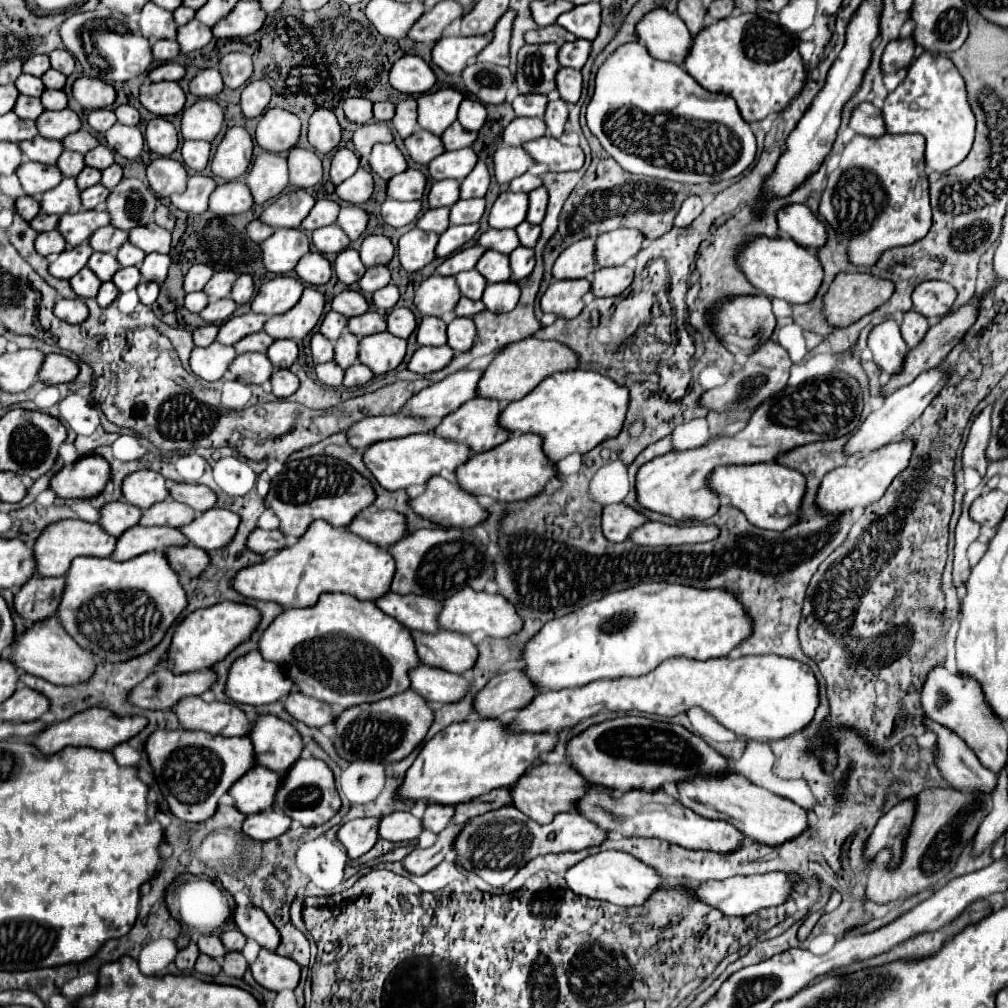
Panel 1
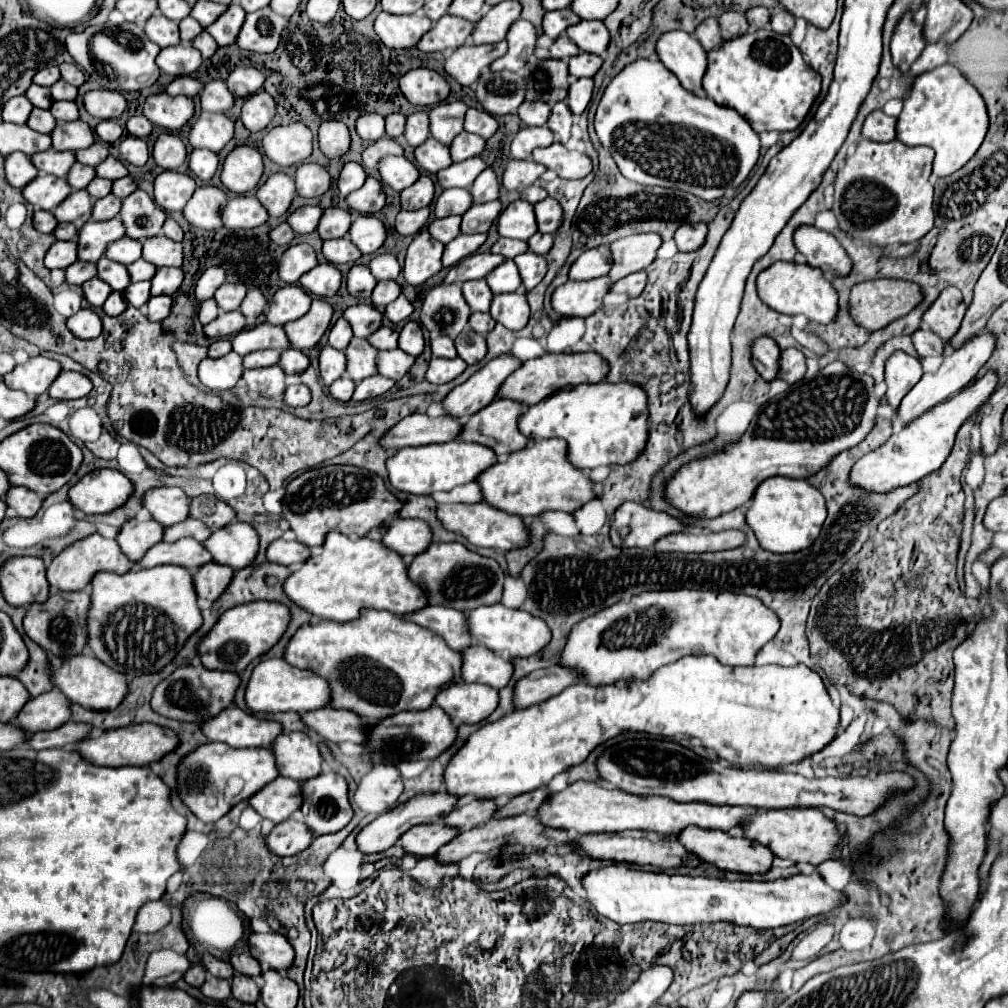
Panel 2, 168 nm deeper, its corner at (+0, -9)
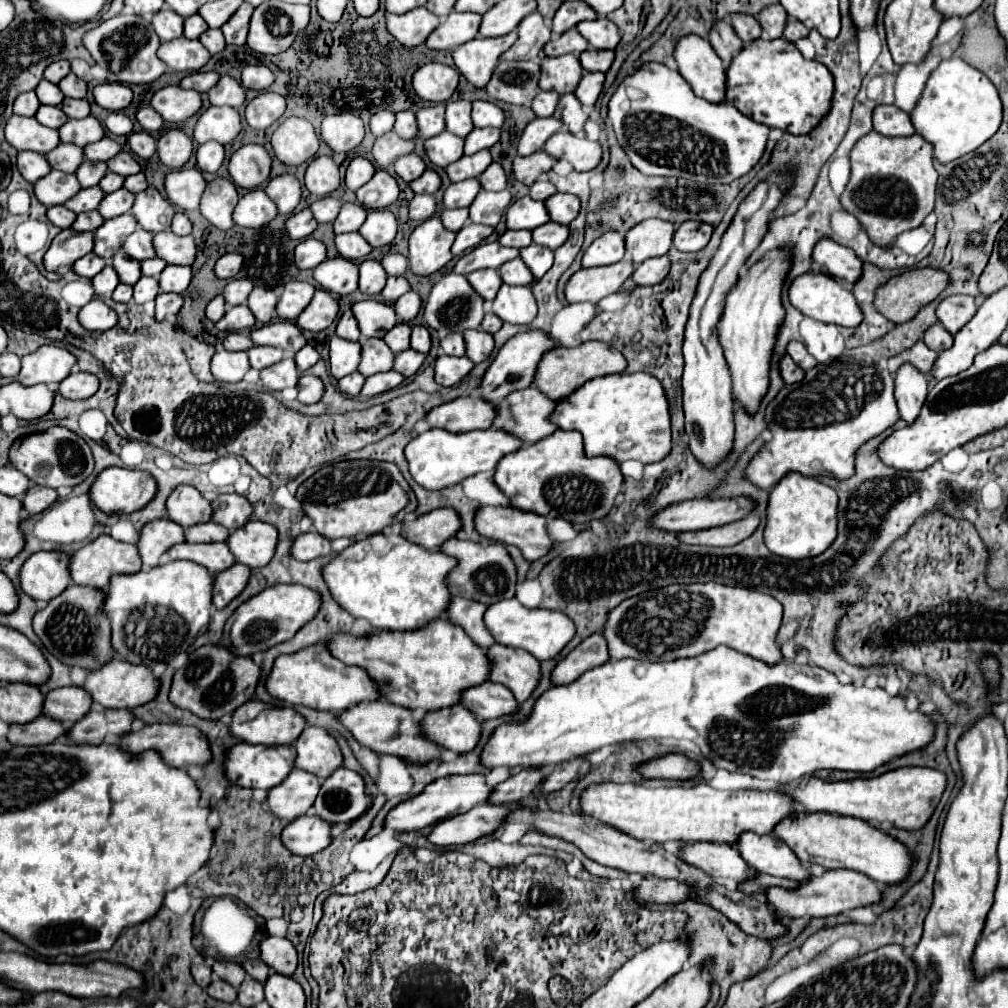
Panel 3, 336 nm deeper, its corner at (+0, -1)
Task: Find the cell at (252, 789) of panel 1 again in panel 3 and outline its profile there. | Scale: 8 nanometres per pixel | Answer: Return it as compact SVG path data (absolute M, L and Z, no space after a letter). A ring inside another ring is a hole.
M293 769L287 779L267 791L267 807L279 817L293 821L299 815L305 815L313 805L319 793L319 779L307 771Z

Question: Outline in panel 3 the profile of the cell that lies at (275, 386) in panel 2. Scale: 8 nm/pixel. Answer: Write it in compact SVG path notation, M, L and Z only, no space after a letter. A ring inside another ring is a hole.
M283 359L275 365L269 365L267 369L261 369L259 373L265 389L269 391L281 391L285 387L295 387L299 373L293 359Z

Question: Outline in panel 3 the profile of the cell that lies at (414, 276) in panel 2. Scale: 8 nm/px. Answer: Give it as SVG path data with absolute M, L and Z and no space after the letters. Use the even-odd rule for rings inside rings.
M441 219L423 221L409 237L409 269L415 275L431 275L451 261L455 233L441 225Z

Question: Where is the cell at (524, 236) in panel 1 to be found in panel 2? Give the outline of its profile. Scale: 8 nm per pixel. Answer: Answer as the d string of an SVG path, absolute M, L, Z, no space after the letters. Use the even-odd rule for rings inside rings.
M535 233L529 241L529 249L535 251L537 255L547 255L553 247L553 235L543 235L543 233Z

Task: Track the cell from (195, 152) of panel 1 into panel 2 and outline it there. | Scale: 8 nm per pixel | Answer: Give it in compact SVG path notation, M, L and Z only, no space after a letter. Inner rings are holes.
M195 149L191 155L189 155L189 169L199 177L203 179L205 183L211 181L211 177L215 175L219 167L219 157L209 151L209 149Z

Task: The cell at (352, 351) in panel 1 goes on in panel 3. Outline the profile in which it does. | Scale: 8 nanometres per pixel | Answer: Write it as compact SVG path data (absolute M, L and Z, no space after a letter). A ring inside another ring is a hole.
M369 337L369 339L361 339L363 345L363 353L361 353L361 363L359 363L359 373L369 377L381 371L389 371L393 369L393 359L395 353L387 347L387 343L379 337Z

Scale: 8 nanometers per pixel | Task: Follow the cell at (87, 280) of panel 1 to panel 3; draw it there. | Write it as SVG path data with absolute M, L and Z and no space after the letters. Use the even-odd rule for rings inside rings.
M107 265L99 275L93 277L93 289L97 295L111 295L119 285L119 277L111 265Z

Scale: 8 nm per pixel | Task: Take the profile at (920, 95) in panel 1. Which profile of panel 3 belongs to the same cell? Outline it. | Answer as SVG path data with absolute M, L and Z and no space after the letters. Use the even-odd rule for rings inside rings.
M959 57L941 61L929 75L927 85L909 113L915 133L923 135L933 145L934 158L939 163L955 161L995 135L1001 125L1001 99L991 81Z

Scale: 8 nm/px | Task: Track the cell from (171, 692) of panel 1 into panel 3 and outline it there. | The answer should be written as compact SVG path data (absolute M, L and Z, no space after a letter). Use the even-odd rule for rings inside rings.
M203 645L189 655L189 663L175 671L169 699L175 707L187 709L201 719L221 719L245 701L255 691L259 667L249 657L235 657L231 651L217 645Z

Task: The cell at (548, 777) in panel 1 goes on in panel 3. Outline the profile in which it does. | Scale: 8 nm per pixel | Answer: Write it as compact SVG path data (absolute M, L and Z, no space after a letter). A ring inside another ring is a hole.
M593 783L581 791L581 811L599 823L611 825L635 839L665 841L713 841L735 843L743 831L767 835L789 815L795 815L795 803L775 789L739 789L717 791L705 783L695 787L643 787L639 783Z

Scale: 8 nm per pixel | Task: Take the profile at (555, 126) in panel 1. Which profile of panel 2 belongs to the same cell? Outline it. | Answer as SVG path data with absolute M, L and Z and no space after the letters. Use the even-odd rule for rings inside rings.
M559 101L551 109L551 117L547 121L549 129L555 133L555 139L559 143L567 143L571 137L571 125L573 125L573 113L565 101Z

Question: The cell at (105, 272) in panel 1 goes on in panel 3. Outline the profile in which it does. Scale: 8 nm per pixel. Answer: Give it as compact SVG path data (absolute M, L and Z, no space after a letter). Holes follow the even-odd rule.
M123 251L115 253L115 257L111 259L111 265L113 269L117 271L119 275L119 281L125 283L125 285L135 285L141 277L141 267L139 267L139 261L137 259L131 259L129 255L125 255Z

